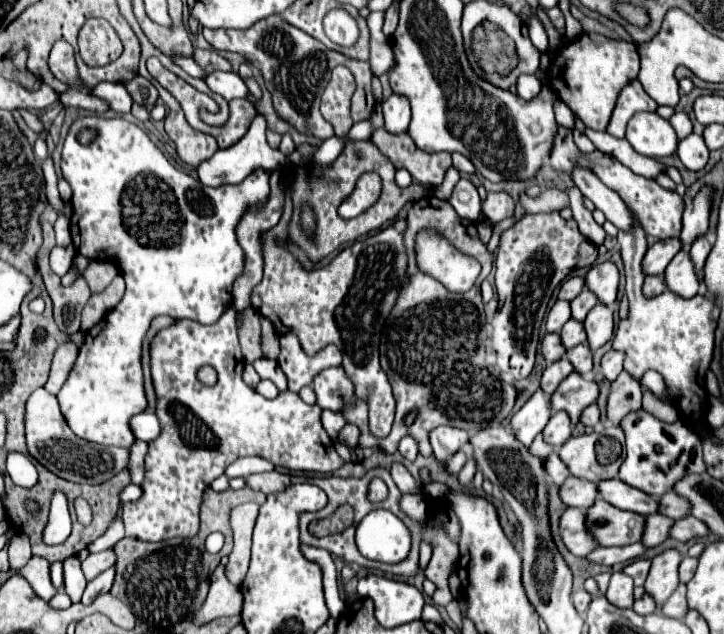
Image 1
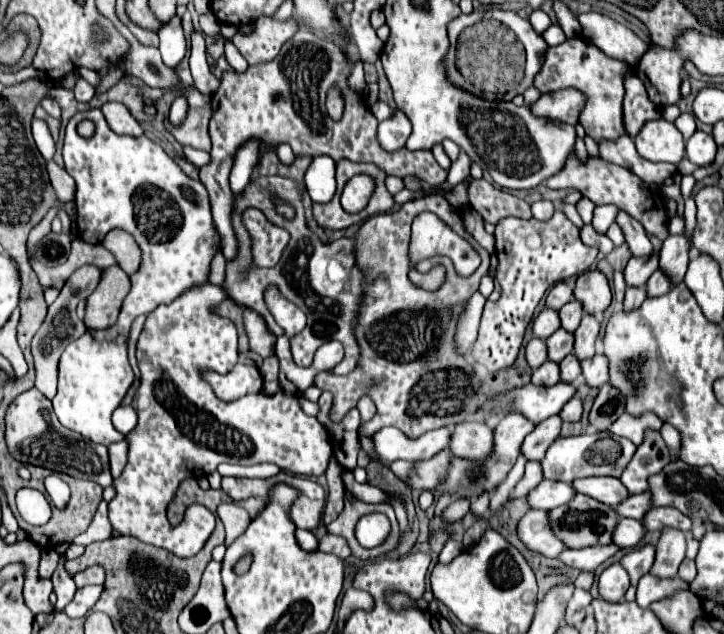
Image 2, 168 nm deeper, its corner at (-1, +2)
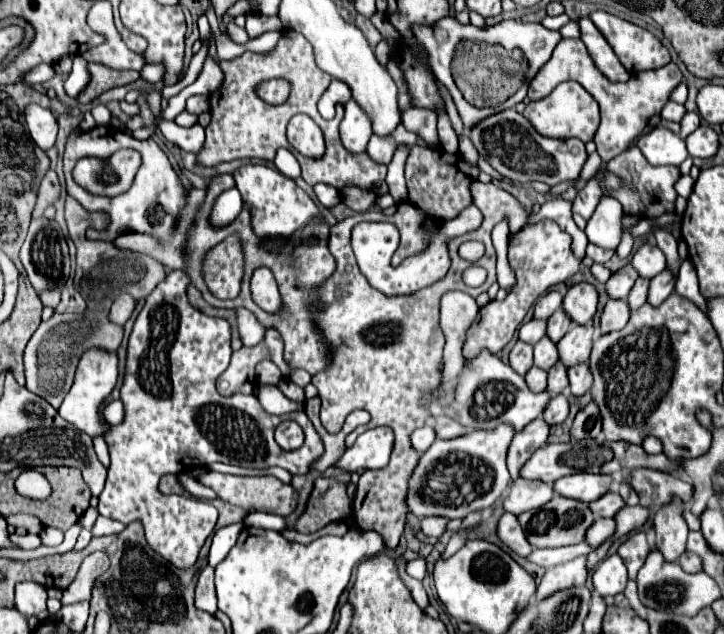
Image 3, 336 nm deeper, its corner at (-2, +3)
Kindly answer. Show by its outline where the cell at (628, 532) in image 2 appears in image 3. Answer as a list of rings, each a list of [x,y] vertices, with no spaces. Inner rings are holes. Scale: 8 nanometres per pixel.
[[[598,519],[586,533],[586,541],[592,547],[600,547],[606,539],[610,539],[610,535],[614,535],[614,519]]]

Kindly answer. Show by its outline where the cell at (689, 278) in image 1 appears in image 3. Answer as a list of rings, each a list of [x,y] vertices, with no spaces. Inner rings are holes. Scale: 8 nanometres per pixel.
[[[638,279],[636,281],[636,285],[634,285],[634,289],[630,291],[630,295],[628,295],[628,305],[630,305],[630,309],[632,311],[636,311],[638,307],[642,307],[644,303],[646,303],[646,291],[648,291],[648,287],[650,287],[650,279]]]

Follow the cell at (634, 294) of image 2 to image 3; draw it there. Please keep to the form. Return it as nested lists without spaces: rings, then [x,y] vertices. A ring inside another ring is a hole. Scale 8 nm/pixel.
[[[610,299],[604,307],[602,321],[600,321],[600,333],[610,333],[622,329],[630,319],[630,307],[624,299]]]

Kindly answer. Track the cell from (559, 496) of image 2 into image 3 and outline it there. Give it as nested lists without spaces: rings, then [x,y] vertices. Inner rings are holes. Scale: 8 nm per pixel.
[[[516,479],[510,485],[510,493],[504,497],[504,509],[514,515],[520,515],[522,511],[542,507],[542,503],[548,503],[554,495],[556,491],[548,483]]]

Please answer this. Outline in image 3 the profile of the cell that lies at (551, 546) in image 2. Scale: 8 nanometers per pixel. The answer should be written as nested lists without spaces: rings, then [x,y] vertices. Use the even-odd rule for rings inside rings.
[[[504,513],[500,523],[498,523],[498,537],[518,555],[526,557],[530,555],[530,551],[534,551],[534,547],[530,547],[530,543],[526,543],[526,531],[522,531],[522,527],[518,527],[518,517]]]

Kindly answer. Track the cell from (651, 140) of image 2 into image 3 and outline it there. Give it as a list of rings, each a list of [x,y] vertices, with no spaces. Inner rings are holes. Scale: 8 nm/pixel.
[[[666,127],[652,129],[636,145],[652,165],[680,165],[688,157],[684,141]]]

